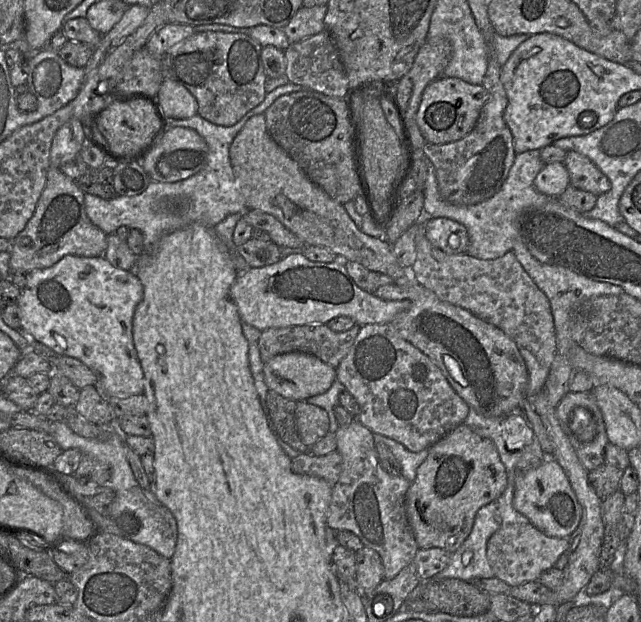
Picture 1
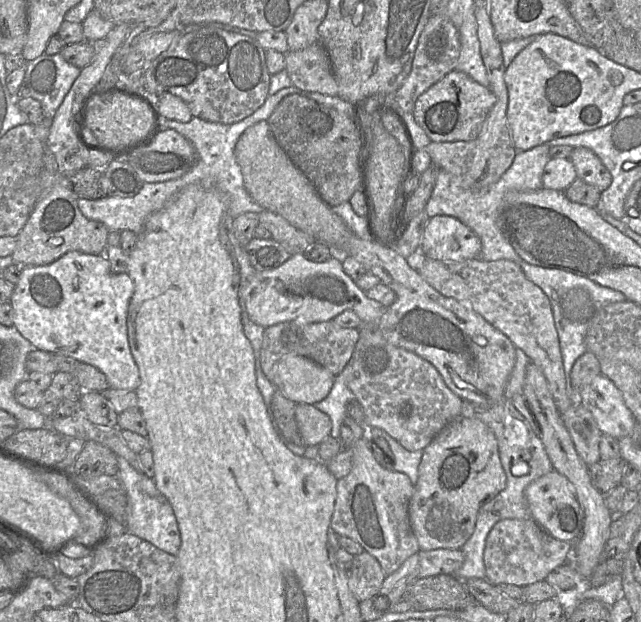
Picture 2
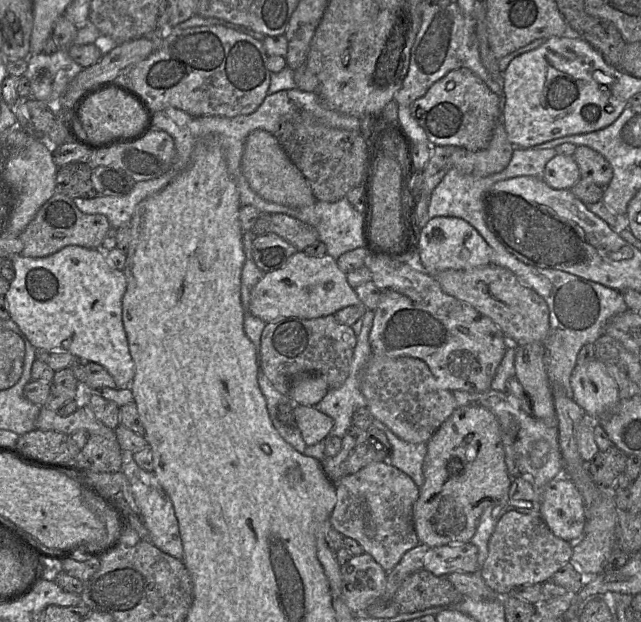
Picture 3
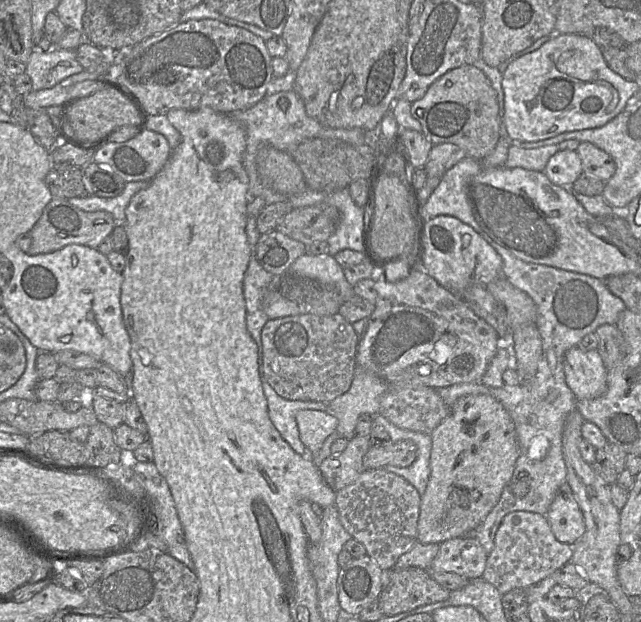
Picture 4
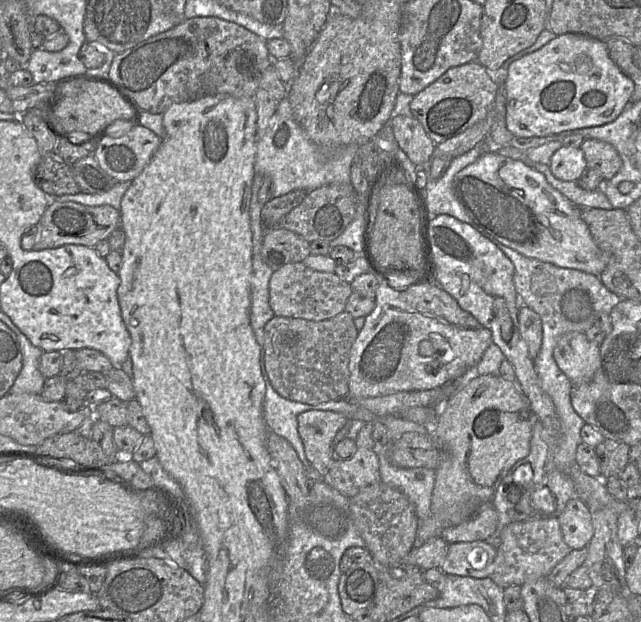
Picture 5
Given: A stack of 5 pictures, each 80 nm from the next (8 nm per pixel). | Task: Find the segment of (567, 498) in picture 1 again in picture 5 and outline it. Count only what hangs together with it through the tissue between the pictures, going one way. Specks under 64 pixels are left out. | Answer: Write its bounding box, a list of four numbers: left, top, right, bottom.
[557,497,594,550]

